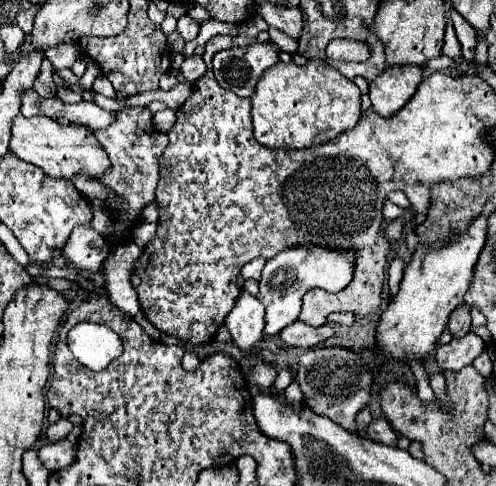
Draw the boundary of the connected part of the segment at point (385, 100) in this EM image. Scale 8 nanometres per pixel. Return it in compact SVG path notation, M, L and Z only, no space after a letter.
M409 64L409 66L387 66L371 84L369 98L373 108L381 116L391 116L399 108L403 108L411 96L415 94L419 82L423 80L425 68Z

